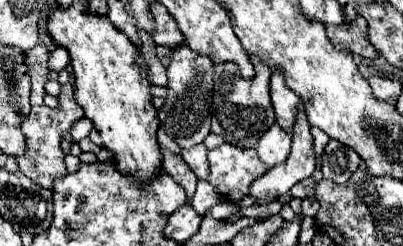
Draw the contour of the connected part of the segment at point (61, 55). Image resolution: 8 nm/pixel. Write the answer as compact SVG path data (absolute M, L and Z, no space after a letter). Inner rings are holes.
M57 46L53 52L51 52L51 58L49 58L49 70L53 72L61 72L63 68L69 66L69 54L65 48Z

